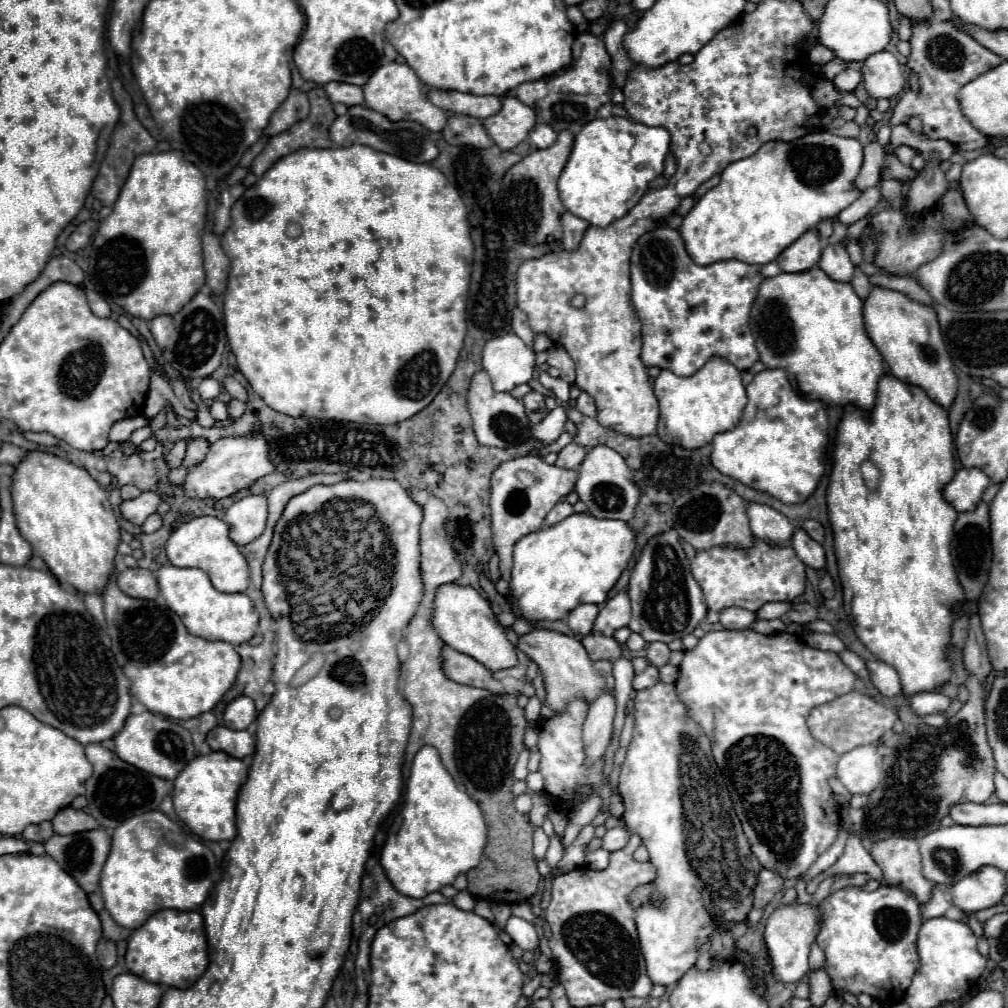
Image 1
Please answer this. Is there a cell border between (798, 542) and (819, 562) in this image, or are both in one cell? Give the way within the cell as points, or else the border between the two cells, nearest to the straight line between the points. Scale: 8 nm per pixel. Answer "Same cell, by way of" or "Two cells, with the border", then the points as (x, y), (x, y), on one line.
Same cell, by way of (810, 558)

